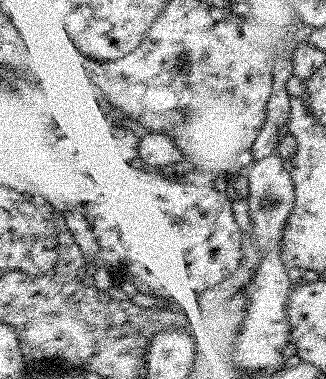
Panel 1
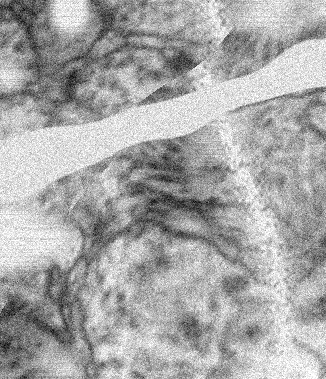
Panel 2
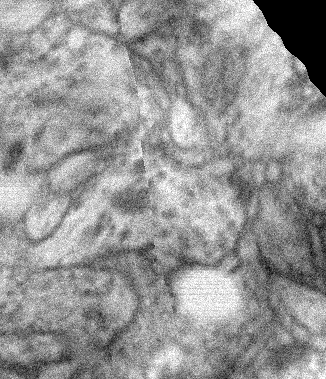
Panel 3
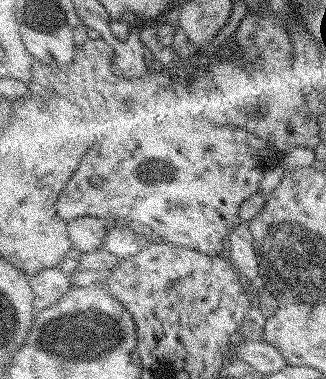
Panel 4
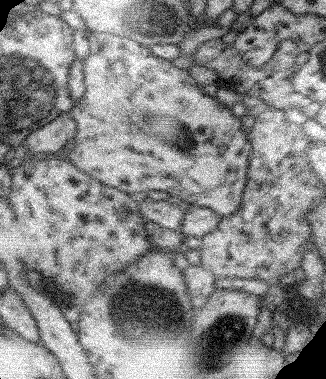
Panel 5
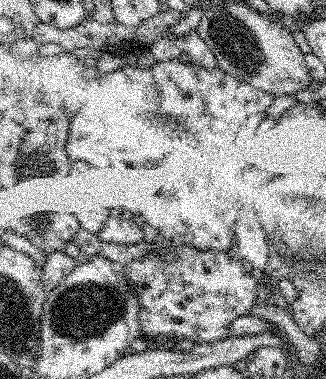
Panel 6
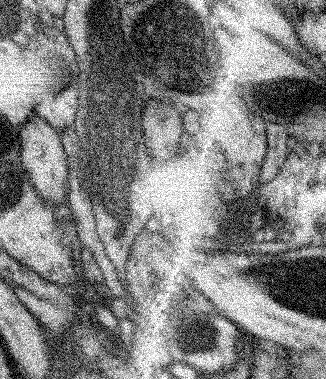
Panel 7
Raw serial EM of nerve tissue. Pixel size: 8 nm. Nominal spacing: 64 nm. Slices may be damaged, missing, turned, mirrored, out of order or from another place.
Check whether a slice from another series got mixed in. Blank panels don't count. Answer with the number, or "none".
7

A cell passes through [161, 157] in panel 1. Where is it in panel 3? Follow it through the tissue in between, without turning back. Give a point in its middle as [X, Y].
[76, 168]

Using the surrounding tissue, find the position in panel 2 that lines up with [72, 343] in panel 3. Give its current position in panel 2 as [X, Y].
[298, 107]

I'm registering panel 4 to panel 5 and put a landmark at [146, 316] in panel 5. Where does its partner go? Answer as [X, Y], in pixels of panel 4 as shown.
[91, 334]

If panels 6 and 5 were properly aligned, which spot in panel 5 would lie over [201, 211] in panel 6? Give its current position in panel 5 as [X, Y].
[104, 154]

